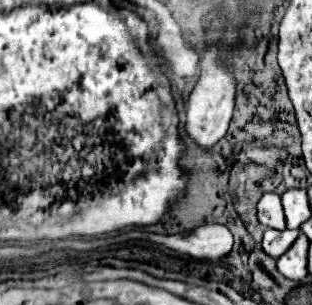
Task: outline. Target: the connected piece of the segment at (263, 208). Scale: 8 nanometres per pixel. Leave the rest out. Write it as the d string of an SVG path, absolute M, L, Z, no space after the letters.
M265 194L259 200L257 216L259 216L259 222L265 224L267 228L285 230L285 216L283 216L283 206L281 206L279 194Z

